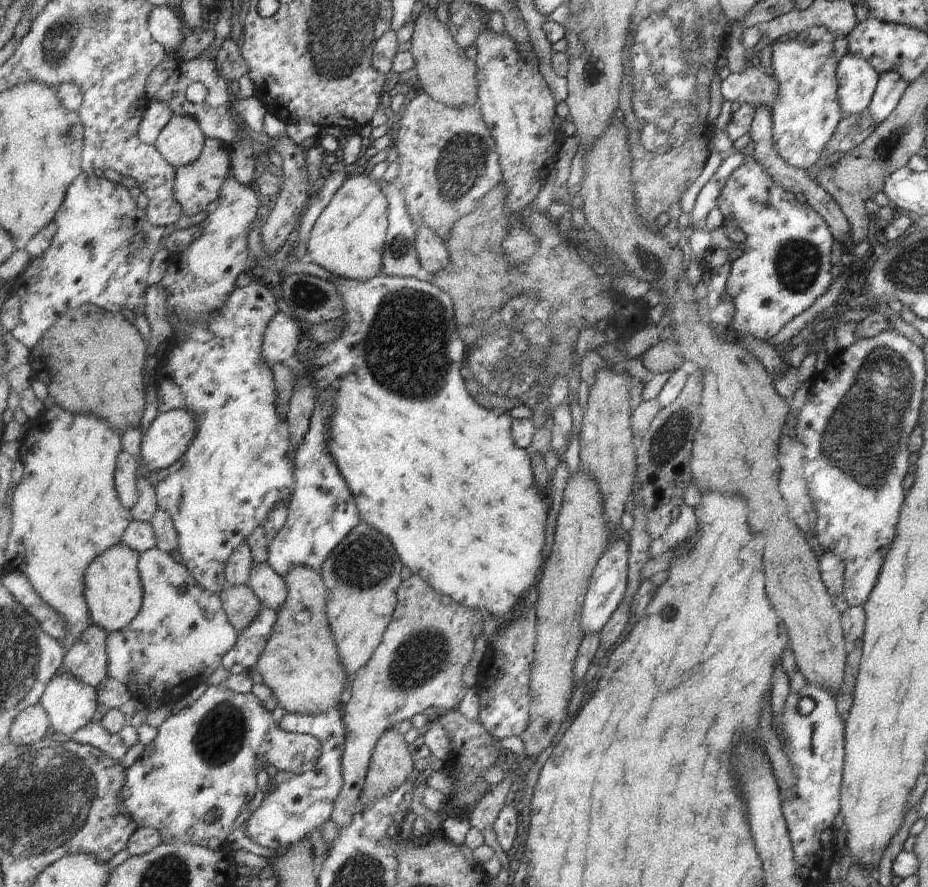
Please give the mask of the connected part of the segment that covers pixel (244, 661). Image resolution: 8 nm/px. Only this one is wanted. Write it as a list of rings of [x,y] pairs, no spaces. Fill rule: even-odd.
[[[264,605],[256,622],[244,632],[239,632],[239,643],[225,656],[224,668],[232,668],[236,664],[242,664],[246,669],[256,667],[266,650],[270,636],[274,634],[276,624],[278,624],[277,611]]]

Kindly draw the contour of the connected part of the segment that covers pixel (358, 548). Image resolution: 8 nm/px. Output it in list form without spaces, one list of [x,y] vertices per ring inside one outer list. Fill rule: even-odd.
[[[366,521],[360,523],[324,563],[320,574],[330,590],[327,613],[351,681],[371,663],[395,619],[399,590],[404,582],[402,570],[404,562],[392,540]],[[346,598],[350,598],[350,604],[344,602]]]

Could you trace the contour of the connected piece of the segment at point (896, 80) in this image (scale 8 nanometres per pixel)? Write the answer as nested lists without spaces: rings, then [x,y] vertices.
[[[888,71],[879,75],[876,90],[869,104],[869,115],[873,123],[880,124],[896,108],[910,82],[897,72]]]

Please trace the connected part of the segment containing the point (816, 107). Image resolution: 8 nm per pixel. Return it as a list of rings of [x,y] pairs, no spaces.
[[[786,38],[772,44],[772,76],[778,83],[778,94],[770,108],[775,147],[788,164],[802,170],[816,164],[843,119],[833,50],[833,43],[821,40],[806,43]]]

